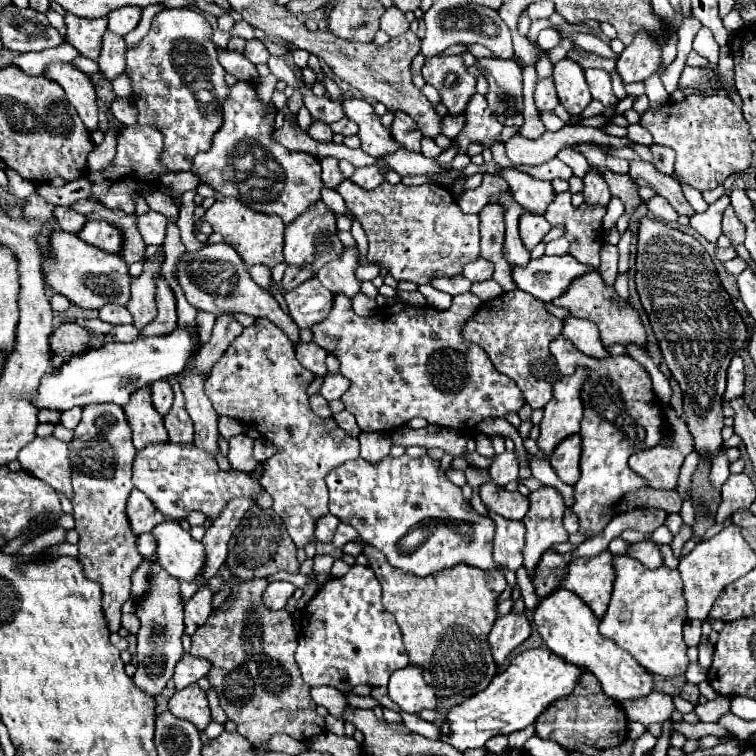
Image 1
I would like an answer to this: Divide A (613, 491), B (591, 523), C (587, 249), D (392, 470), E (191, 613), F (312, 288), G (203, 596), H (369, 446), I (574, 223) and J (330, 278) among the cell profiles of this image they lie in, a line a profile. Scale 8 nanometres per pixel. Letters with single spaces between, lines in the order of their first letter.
A B
C I
D
E G
F
H
J

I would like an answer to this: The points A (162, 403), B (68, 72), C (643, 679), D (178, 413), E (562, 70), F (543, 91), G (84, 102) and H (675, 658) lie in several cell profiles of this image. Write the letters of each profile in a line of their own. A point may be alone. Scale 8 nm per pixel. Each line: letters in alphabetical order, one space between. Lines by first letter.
A
B G
C
D
E
F
H

